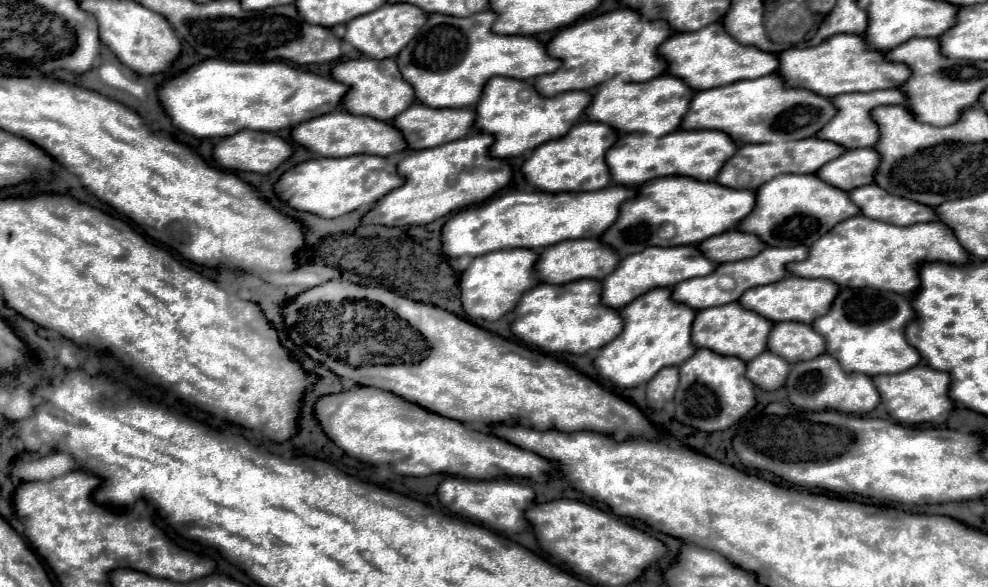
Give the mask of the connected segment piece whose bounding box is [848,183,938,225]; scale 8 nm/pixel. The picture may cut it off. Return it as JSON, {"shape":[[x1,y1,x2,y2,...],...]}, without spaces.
{"shape":[[876,183,852,189,850,199,860,207,862,215,894,225,916,225,938,219,936,209,930,205,920,205,918,201,908,201,906,197,892,197,884,193]]}

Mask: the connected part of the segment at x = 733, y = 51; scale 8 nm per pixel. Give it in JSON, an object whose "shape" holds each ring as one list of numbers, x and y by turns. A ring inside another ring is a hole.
{"shape":[[722,21,692,33,674,33,668,41,664,41,664,45,660,45,660,55,668,61,668,73,682,77,694,91,724,87,744,79,758,79,776,73,780,67,776,53,762,51,754,45,742,45,728,33]]}

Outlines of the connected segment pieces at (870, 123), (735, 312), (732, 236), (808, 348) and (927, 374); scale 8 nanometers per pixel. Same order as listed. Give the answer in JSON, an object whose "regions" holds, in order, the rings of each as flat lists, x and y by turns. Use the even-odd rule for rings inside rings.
{"regions":[[[886,89,886,91,868,91,868,93,846,93,832,97,832,103,838,109,838,115,816,135,818,139,828,139,834,143,844,145,846,149,858,149,858,147,874,147,880,139,880,129,872,117,874,109,880,105,904,105,906,95,900,89]],[[738,301,712,307,712,309,702,309,692,325,692,341,696,347,706,347,712,349,714,353,724,353,724,355,734,355,740,357,742,361,750,361,752,357,758,357,764,353,764,337,768,337,768,329,772,329,772,321,766,317,746,309]],[[738,229,710,237,698,245,698,249,716,263,742,261,744,257,756,257,756,253,760,253,760,249,766,249,766,247,768,245,760,245,760,241,752,237,752,233,740,233]],[[776,323,768,337,768,349,784,357,788,363,810,361,824,353,824,337,806,323]],[[924,363,904,373,876,375,874,383,880,391,884,407,898,423,904,423,904,425,944,423,954,411,954,401,952,397,948,397,948,373,936,373,936,369,928,369,928,365]]]}

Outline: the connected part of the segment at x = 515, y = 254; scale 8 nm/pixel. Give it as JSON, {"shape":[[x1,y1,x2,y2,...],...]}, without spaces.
{"shape":[[502,249,476,257,460,279,460,297,464,311,472,319,486,321,498,321,500,317,510,313,512,305,516,305,516,297,536,285,536,277,532,277,532,261,536,261,536,251,532,249]]}

